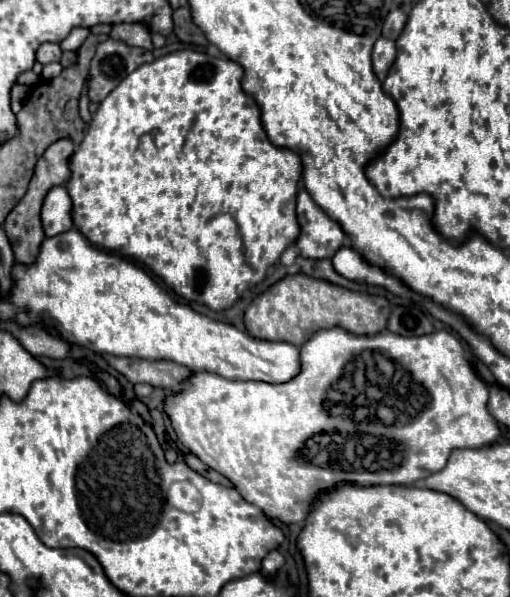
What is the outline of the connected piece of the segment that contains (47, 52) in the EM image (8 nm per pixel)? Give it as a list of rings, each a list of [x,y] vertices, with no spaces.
[[[43,43],[39,49],[37,49],[37,61],[41,65],[47,65],[47,63],[53,63],[53,61],[61,61],[61,47],[57,43]]]

